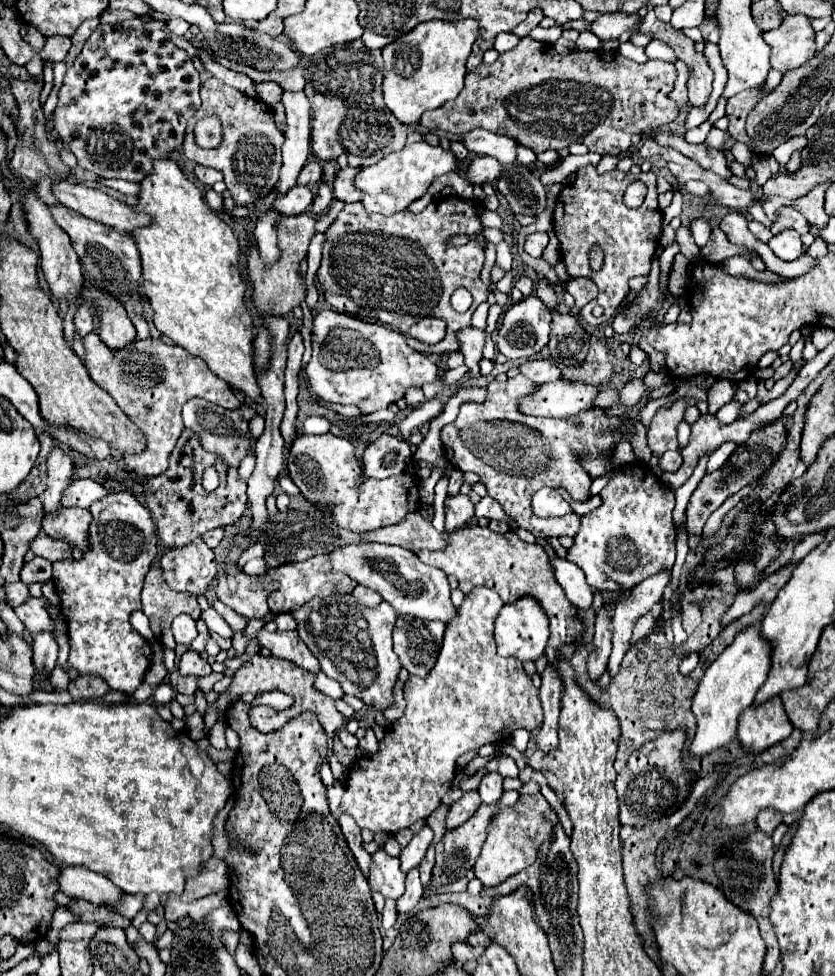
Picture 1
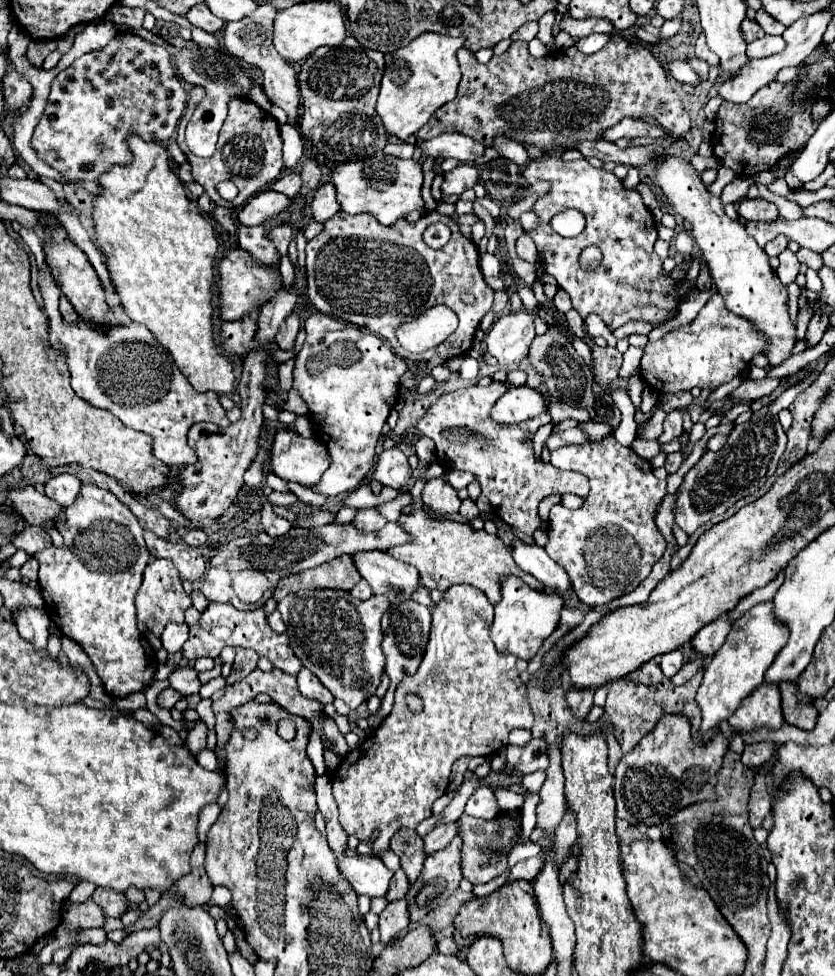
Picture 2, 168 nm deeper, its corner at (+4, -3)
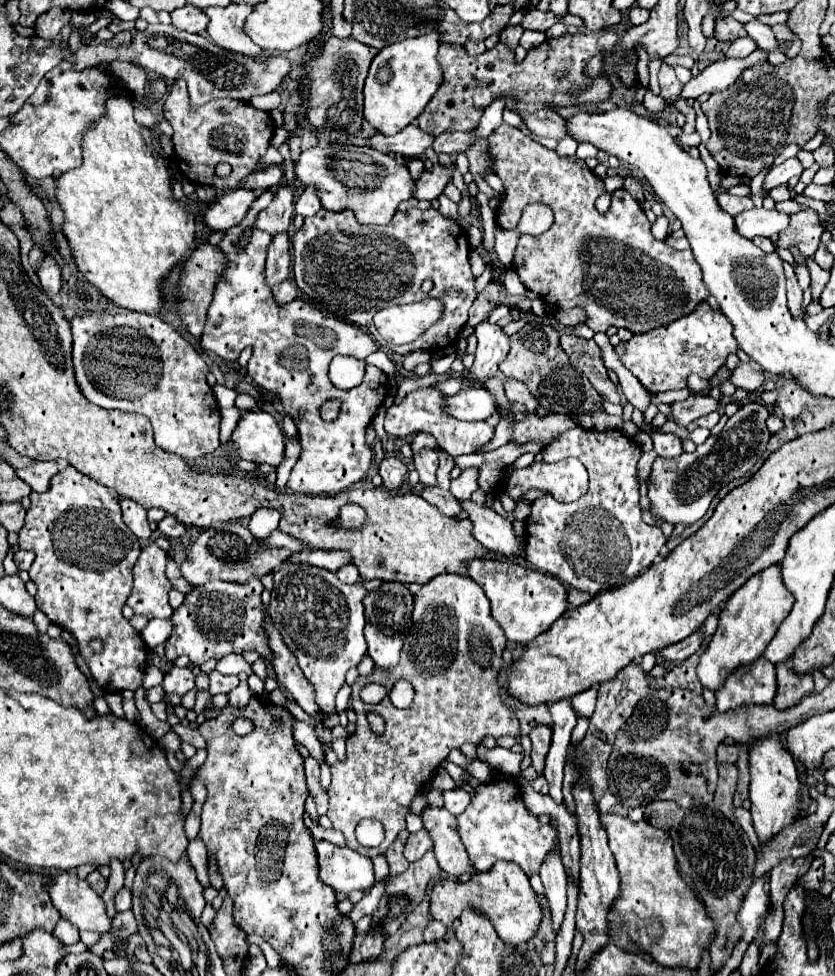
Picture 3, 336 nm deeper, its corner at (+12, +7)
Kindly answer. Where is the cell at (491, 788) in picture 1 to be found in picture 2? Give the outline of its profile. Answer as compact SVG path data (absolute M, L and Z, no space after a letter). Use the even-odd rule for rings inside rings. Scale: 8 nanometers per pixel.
M480 787L466 803L466 815L480 817L480 819L494 819L500 813L498 801L490 787Z

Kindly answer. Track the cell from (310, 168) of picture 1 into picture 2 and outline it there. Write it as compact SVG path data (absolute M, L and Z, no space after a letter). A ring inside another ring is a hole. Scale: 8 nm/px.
M288 173L288 175L280 177L278 181L274 181L270 187L272 187L274 191L280 191L280 193L284 193L284 195L288 195L288 197L294 199L294 197L298 197L300 187L302 187L300 173Z

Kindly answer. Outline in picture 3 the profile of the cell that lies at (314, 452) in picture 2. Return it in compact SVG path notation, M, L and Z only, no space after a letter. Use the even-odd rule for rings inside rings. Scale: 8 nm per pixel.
M266 411L244 413L232 433L232 445L236 455L246 461L278 467L284 459L284 433Z

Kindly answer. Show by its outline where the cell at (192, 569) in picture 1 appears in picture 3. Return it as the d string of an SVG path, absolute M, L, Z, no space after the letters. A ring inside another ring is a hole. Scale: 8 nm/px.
M116 497L122 509L122 521L138 539L150 539L150 525L146 519L146 509L128 497Z

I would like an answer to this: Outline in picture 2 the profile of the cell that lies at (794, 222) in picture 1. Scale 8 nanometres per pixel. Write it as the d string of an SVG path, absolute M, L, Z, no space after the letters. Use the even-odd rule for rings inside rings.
M778 235L776 239L772 239L772 241L764 247L764 251L766 251L768 255L778 255L786 245L788 245L788 239L786 239L784 235Z

